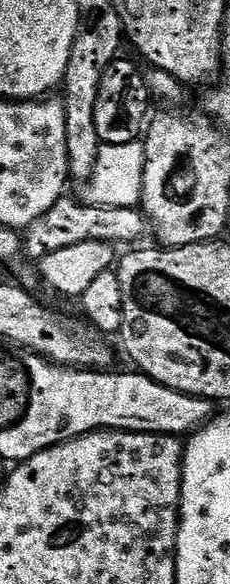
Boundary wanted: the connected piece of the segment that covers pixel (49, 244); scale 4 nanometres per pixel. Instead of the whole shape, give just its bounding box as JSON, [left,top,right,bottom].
[23,196,147,260]

